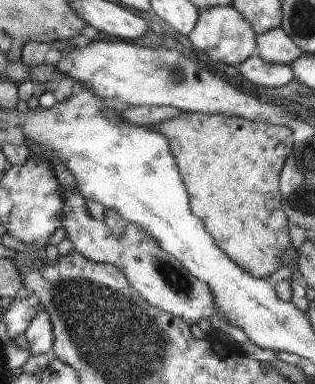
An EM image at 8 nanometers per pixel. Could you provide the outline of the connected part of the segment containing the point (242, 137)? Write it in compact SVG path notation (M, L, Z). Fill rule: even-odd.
M184 112L172 120L146 125L145 128L162 134L168 140L168 150L186 189L191 213L202 221L204 230L214 239L216 246L236 266L253 277L268 279L270 273L289 260L292 254L288 237L289 222L280 210L282 197L278 178L284 159L293 147L291 128L200 112Z

